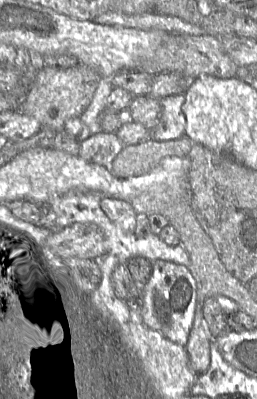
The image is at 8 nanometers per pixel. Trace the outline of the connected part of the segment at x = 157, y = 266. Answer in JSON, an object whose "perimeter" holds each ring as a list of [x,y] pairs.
{"perimeter":[[[144,259],[150,262],[152,274],[141,289],[138,297],[136,299],[127,299],[130,306],[130,319],[135,323],[143,323],[148,328],[158,331],[167,339],[185,346],[193,325],[197,306],[196,280],[187,266],[164,260]]]}

